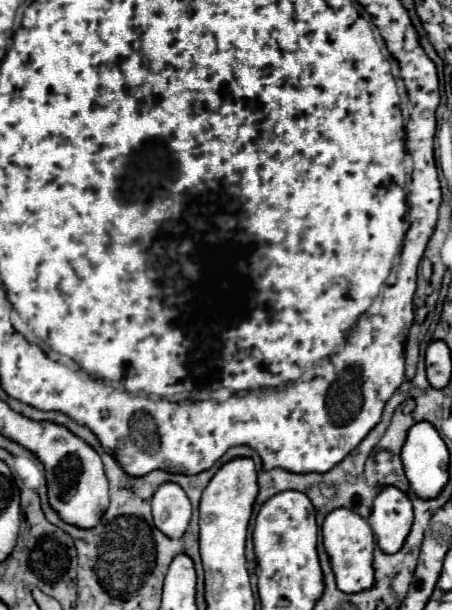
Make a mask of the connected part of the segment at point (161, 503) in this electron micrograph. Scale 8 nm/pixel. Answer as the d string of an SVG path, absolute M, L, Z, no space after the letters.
M161 484L151 502L155 526L171 538L183 536L191 520L191 502L181 486Z

